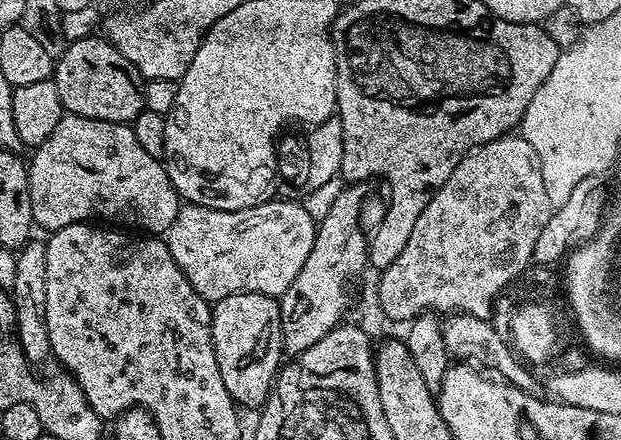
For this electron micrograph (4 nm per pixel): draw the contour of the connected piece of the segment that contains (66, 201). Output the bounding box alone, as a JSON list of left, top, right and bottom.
[28,115,180,235]

